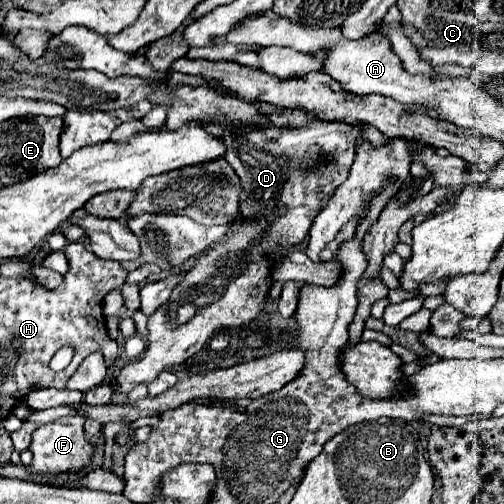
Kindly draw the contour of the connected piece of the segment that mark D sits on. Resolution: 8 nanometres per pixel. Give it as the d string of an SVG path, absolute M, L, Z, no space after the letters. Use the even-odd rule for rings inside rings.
M158 88L158 92L150 96L150 100L154 104L170 106L170 116L166 124L166 128L170 130L178 130L182 128L182 124L192 124L202 118L204 120L202 128L214 138L220 138L220 142L226 146L224 158L238 172L244 192L242 192L240 218L238 218L238 224L230 230L230 236L218 242L216 246L212 246L210 250L202 252L196 258L190 270L190 276L186 276L186 280L180 284L180 286L190 286L190 290L184 292L182 288L176 288L168 304L160 306L154 314L148 316L148 346L142 358L126 362L122 366L116 380L120 394L130 394L130 390L136 384L152 382L160 376L160 372L184 364L188 358L200 352L214 334L228 328L248 326L264 310L264 300L270 288L270 280L266 272L266 260L262 260L262 256L270 256L270 252L282 254L286 248L296 246L300 240L304 240L306 232L310 230L322 206L328 204L334 190L348 178L348 172L356 154L354 132L358 132L358 128L346 122L318 120L302 128L276 128L268 124L268 118L260 114L254 104L234 98L234 96L214 96L214 92L210 92L208 88L178 88L178 92L174 92L174 100L166 100L166 96L162 96L162 88ZM236 124L246 124L246 128L250 130L240 130ZM254 284L262 284L262 292L250 292Z

